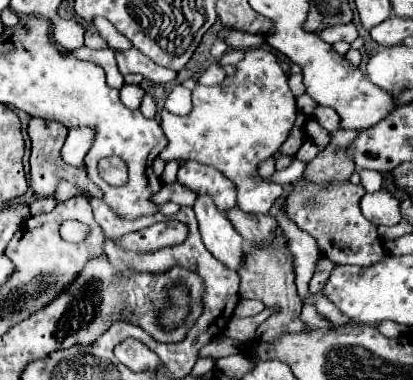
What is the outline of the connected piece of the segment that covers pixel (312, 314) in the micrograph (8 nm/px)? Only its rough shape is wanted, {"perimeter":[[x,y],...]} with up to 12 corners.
{"perimeter":[[312,304],[302,306],[300,318],[312,328],[328,328]]}

